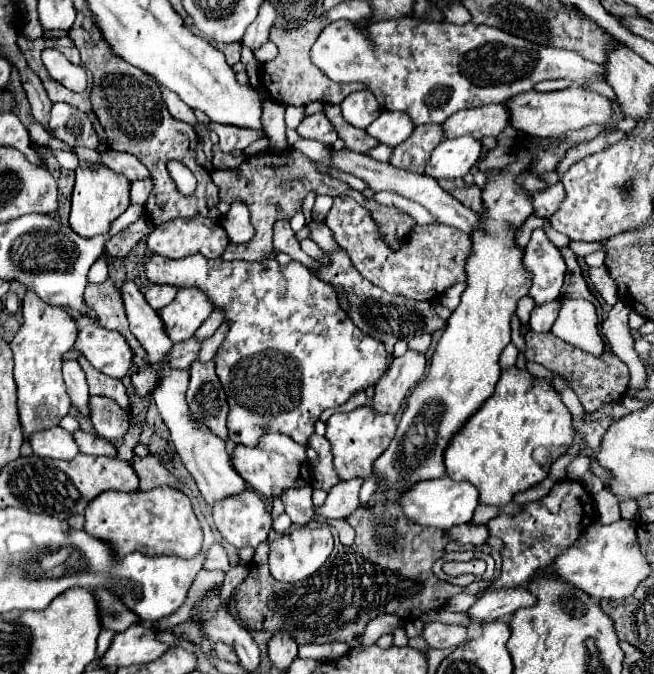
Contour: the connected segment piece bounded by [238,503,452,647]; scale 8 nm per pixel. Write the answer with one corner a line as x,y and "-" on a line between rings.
362,503
356,511
352,511
346,521
354,527
356,539
350,547
338,547
338,553
334,551
328,559
326,565
320,567
314,575
300,583
280,583
272,579
266,563
266,551
268,551
268,541
256,547
252,565
250,565
250,575
244,583
238,585
238,615
248,623
252,629
266,629
270,633
278,629
292,631
294,637
298,635
298,645
304,643
330,643
330,641
346,641
350,647
358,643
358,637
362,637
368,621
376,619
376,615
396,615
402,621
414,621
426,611
440,609
446,603
446,587
438,587
434,583
434,573
432,565
434,561
446,551
446,545
452,541
446,531
434,529
434,527
420,527
416,523
410,523
410,519
404,515
402,507
398,503
390,503
386,507
386,521
394,525
396,529
396,547
392,549
378,549
374,545
374,523
368,515
384,515
384,505
374,505
368,507

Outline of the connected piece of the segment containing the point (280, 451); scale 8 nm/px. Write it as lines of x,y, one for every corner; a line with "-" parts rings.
268,433
256,447
236,445
232,451
232,467
238,475
264,497
278,497
288,487
304,487
310,483
310,469
306,457
306,445
292,441
280,433

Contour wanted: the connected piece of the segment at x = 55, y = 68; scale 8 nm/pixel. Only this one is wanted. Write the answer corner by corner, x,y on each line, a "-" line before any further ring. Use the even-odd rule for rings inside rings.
48,49
42,53
44,67
50,71
50,75
62,83
64,87
72,91
84,91
86,89
86,73
82,67
72,65
60,51

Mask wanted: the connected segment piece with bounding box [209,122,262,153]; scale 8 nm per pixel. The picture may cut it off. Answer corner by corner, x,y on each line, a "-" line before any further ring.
214,122
210,123
209,130
214,131
220,137
220,147
226,153
230,153
230,151
242,151
252,141
262,139
262,131
240,129
240,127
230,127
230,125
216,125

